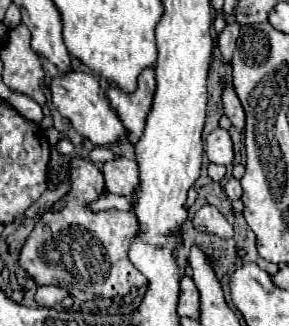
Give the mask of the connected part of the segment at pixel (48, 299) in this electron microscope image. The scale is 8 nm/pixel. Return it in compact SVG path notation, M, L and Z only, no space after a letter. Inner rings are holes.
M47 285L47 287L37 287L35 301L37 301L41 307L55 307L55 305L61 303L65 297L67 297L67 289L55 287L55 285Z

